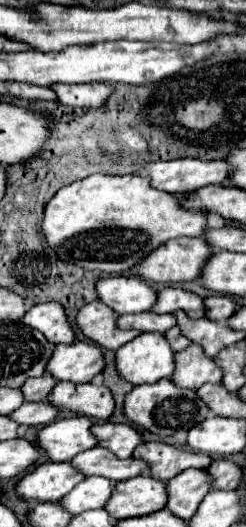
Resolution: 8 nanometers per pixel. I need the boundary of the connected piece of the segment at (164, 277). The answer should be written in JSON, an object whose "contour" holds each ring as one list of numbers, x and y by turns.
{"contour":[[202,236,174,238,172,242,158,246,154,254,148,254,148,258,144,258,144,262,134,266,130,272,148,282,196,280,210,254,212,248]]}

